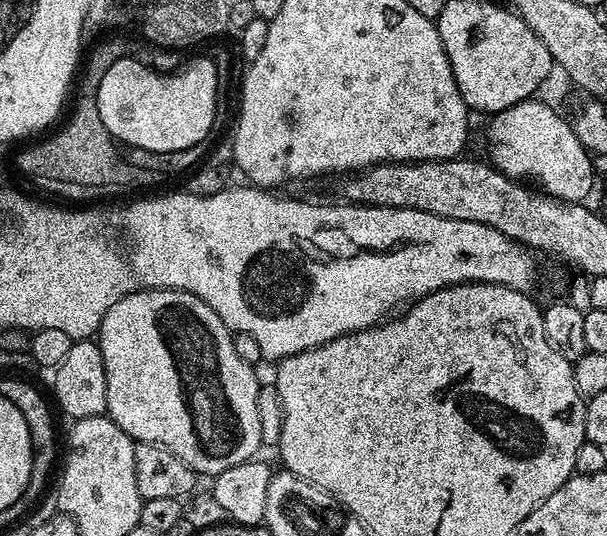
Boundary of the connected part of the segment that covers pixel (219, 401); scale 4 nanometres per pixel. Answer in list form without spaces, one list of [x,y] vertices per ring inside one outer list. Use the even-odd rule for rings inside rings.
[[[150,288],[123,296],[118,302],[114,302],[114,306],[110,306],[110,310],[106,310],[106,318],[102,318],[98,333],[102,362],[106,370],[108,419],[115,422],[132,441],[142,444],[161,444],[166,450],[182,458],[182,462],[186,462],[186,466],[190,466],[193,472],[197,474],[205,472],[205,477],[208,478],[216,476],[222,470],[230,470],[230,466],[238,466],[253,459],[259,453],[256,451],[262,448],[260,441],[262,429],[258,418],[258,394],[262,380],[256,377],[257,369],[253,365],[242,362],[238,350],[234,350],[232,337],[233,333],[222,322],[222,318],[218,318],[218,314],[214,314],[214,310],[206,306],[206,302],[202,302],[189,292],[179,292],[173,288]]]

